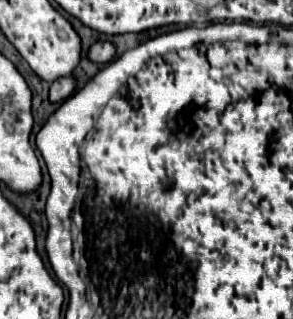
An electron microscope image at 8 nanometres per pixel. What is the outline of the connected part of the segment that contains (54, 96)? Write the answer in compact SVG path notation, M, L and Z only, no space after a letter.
M65 76L65 78L57 78L53 84L51 84L51 90L49 90L49 100L51 102L61 102L65 98L69 98L73 92L75 92L75 76Z

